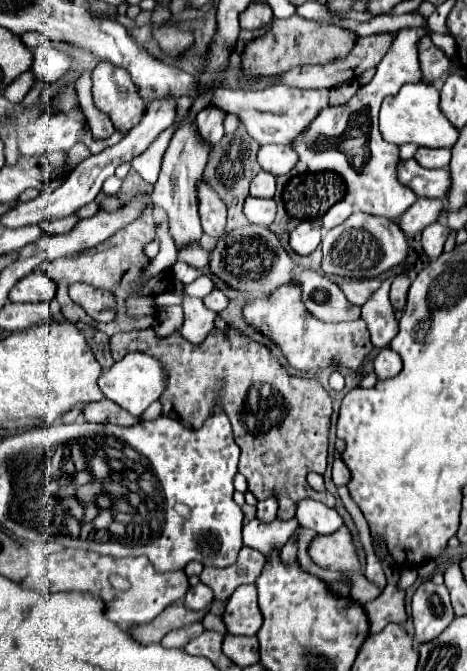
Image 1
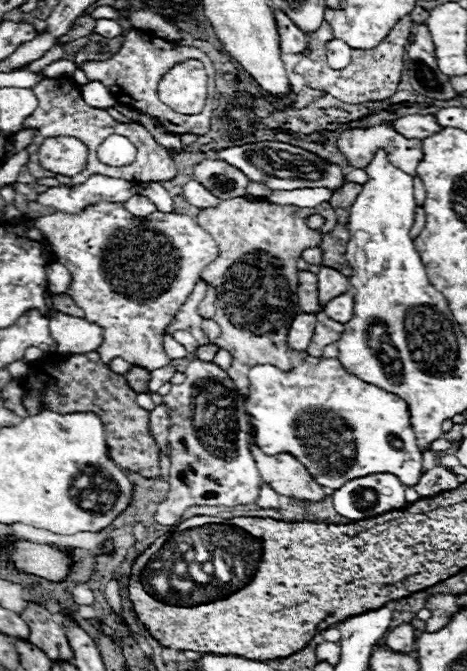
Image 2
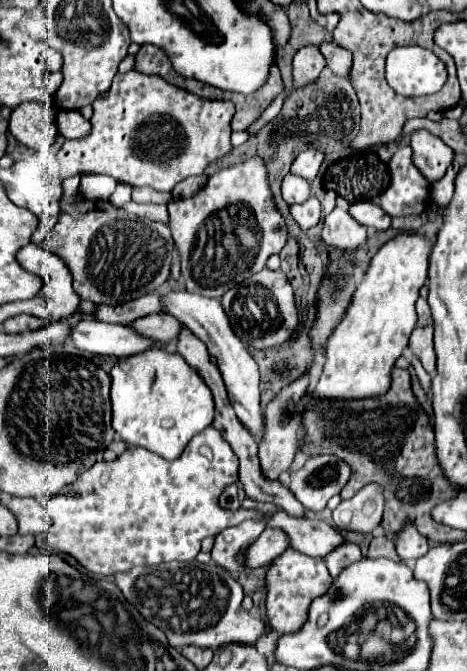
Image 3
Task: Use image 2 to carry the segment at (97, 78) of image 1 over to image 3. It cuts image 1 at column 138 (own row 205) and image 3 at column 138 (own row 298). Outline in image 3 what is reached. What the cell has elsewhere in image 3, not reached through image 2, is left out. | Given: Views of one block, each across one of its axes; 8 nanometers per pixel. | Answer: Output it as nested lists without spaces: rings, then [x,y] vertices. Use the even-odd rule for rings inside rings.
[[[136,70],[116,74],[108,96],[94,102],[92,132],[80,140],[66,140],[58,152],[60,178],[74,174],[108,174],[118,182],[130,186],[152,186],[160,192],[172,192],[172,188],[194,174],[202,174],[204,168],[228,154],[230,146],[230,120],[234,116],[234,104],[228,100],[206,100],[182,88],[176,88],[160,76],[146,76]]]

